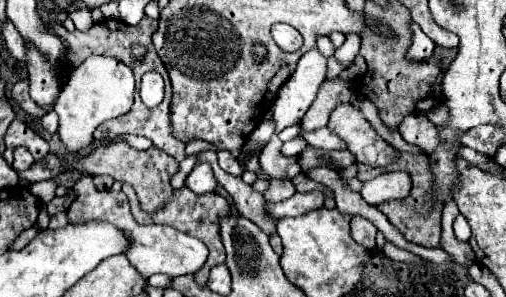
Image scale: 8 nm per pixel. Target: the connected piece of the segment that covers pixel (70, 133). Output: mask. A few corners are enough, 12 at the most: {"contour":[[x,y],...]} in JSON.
{"contour":[[89,56],[55,102],[69,152],[133,106],[129,66]]}

